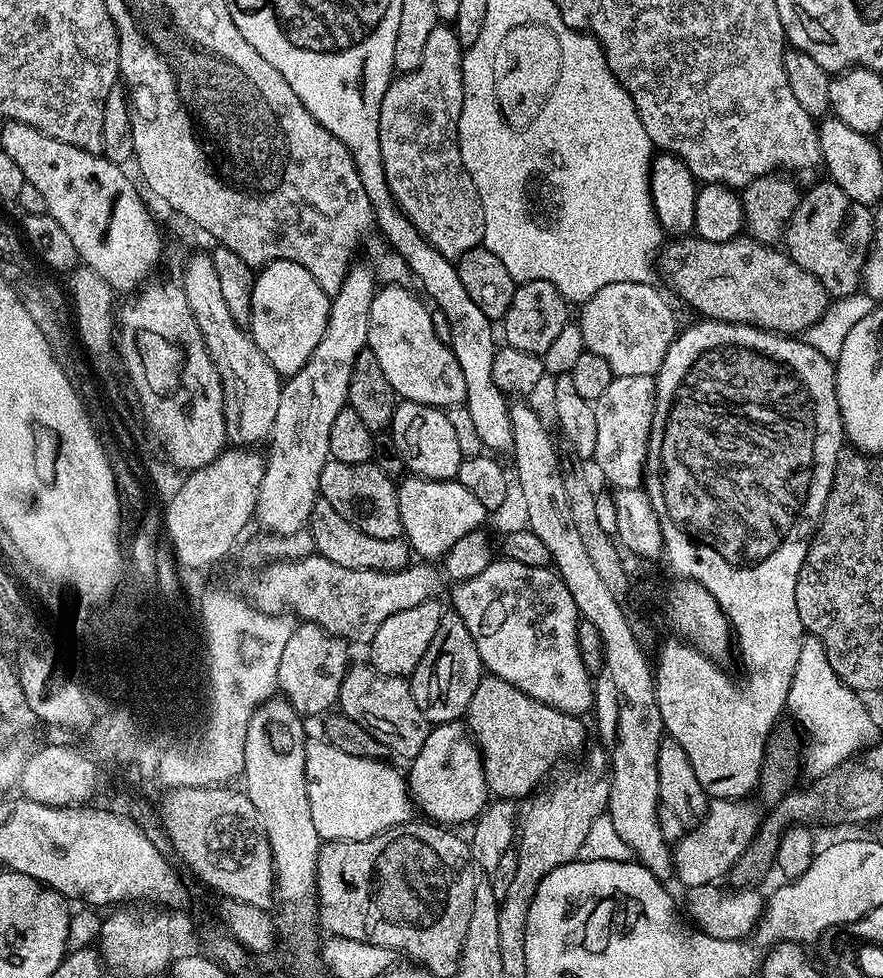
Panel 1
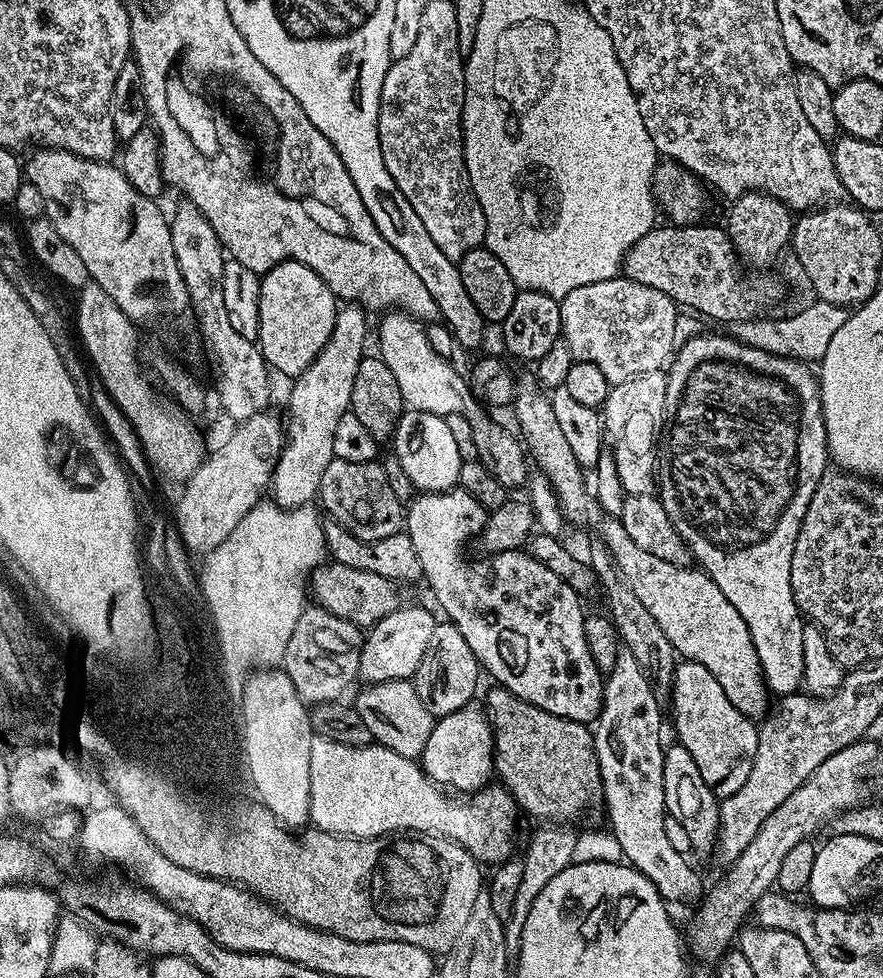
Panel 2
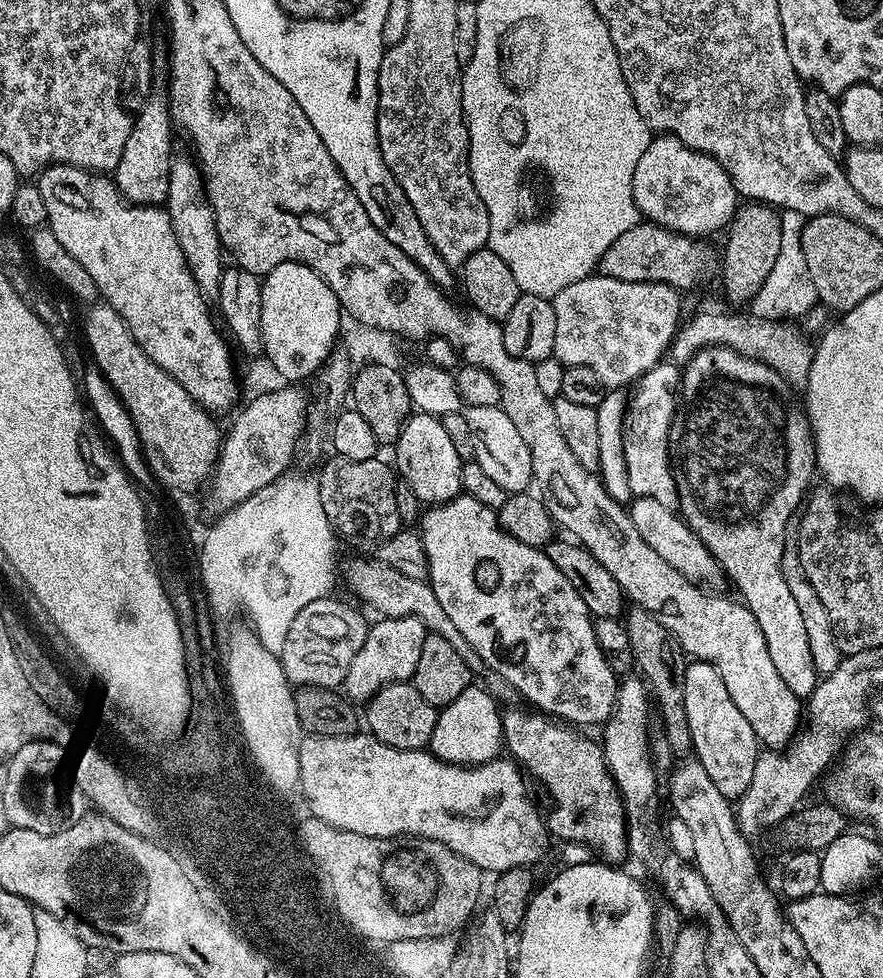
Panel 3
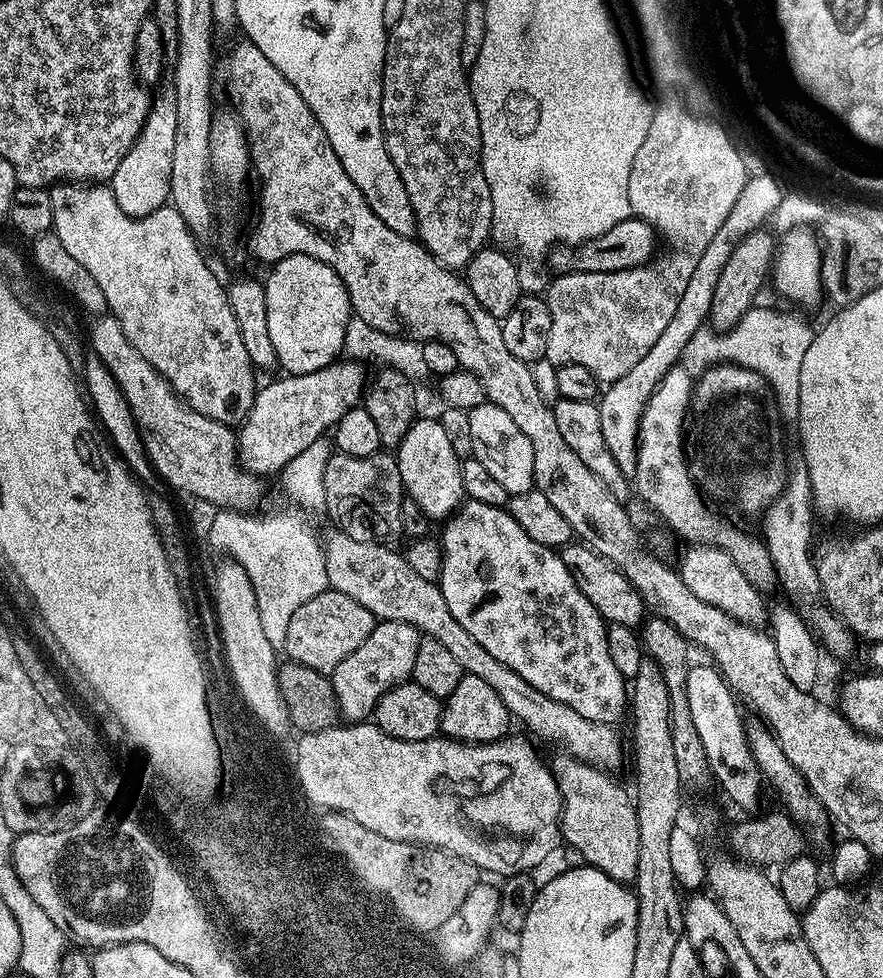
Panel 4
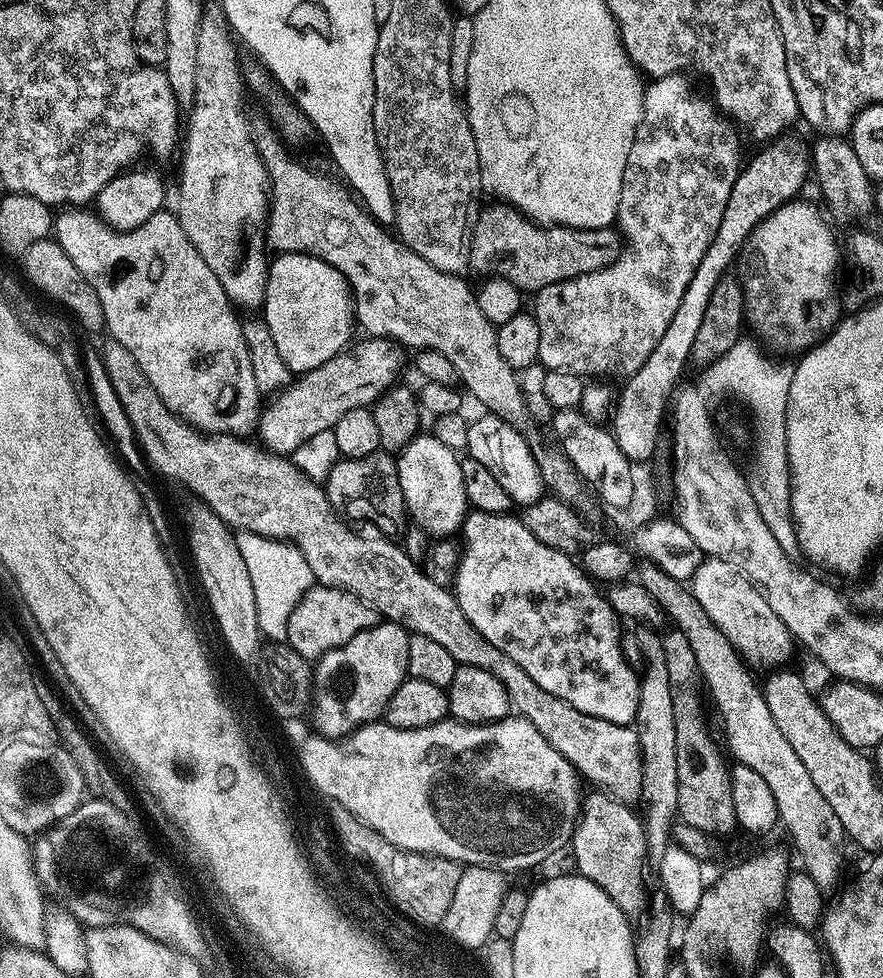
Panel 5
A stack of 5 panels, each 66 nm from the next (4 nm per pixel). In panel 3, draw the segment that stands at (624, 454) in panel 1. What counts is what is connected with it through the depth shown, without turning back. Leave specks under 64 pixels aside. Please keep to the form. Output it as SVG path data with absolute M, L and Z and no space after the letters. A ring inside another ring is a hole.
M679 363L656 364L640 377L635 385L636 393L631 393L628 401L628 412L624 415L624 449L626 450L626 478L630 478L630 490L633 497L645 496L654 498L658 502L672 506L677 503L676 478L670 467L670 453L668 451L668 427L676 416L678 407L678 392L682 368Z

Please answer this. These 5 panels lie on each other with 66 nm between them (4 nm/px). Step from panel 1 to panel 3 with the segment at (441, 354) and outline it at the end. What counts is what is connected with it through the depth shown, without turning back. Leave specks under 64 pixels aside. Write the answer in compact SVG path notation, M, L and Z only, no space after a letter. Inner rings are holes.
M427 362L407 369L405 380L410 392L413 407L431 416L444 416L446 413L463 411L466 424L470 427L470 436L474 443L474 462L482 467L487 475L498 486L509 492L509 495L527 491L534 480L531 465L530 450L522 439L522 434L515 429L499 405L496 406L468 406L463 403L458 394L455 375ZM464 406L464 407L463 407ZM530 484L530 485L529 485Z

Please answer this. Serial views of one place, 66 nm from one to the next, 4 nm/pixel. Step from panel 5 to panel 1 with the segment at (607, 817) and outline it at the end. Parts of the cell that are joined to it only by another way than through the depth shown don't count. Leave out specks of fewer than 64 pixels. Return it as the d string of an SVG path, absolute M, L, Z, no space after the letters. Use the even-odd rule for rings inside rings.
M491 674L481 676L478 690L470 698L466 723L480 748L489 793L516 802L523 796L531 797L541 787L540 779L563 756L585 747L584 722L581 717L554 710L554 706L530 698L530 694L518 690L518 686L510 686L502 678Z

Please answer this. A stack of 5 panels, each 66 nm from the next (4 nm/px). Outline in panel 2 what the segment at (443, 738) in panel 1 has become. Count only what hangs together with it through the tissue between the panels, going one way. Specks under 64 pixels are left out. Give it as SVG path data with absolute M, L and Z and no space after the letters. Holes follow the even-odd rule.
M473 702L454 710L454 714L439 717L433 723L426 750L418 757L423 770L433 782L456 794L471 794L485 788L494 776L496 747L492 737L492 724L488 713L479 703Z

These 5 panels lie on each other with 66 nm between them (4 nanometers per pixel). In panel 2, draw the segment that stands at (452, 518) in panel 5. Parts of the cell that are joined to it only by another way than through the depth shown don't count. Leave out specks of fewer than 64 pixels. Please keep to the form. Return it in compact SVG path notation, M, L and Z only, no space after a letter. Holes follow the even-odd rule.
M405 411L400 417L394 437L394 454L406 470L413 489L422 492L451 492L460 482L460 467L464 459L458 454L458 446L450 431L447 419L438 414Z

